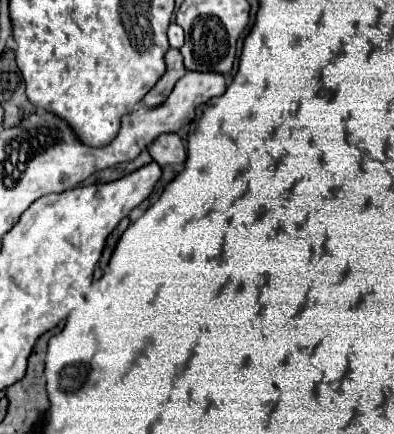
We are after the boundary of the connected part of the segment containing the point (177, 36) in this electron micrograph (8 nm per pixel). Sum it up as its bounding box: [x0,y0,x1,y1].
[167,22,183,48]

